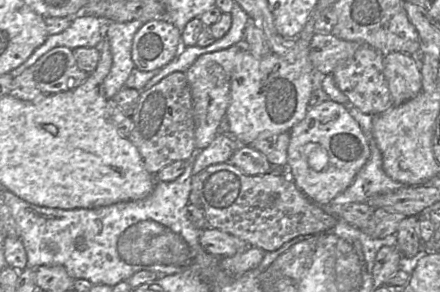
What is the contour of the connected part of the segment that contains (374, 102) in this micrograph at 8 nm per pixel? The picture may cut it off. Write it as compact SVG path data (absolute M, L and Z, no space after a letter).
M362 44L355 54L341 61L331 75L338 89L363 113L379 115L393 106L393 100L383 71L384 54L368 44Z

